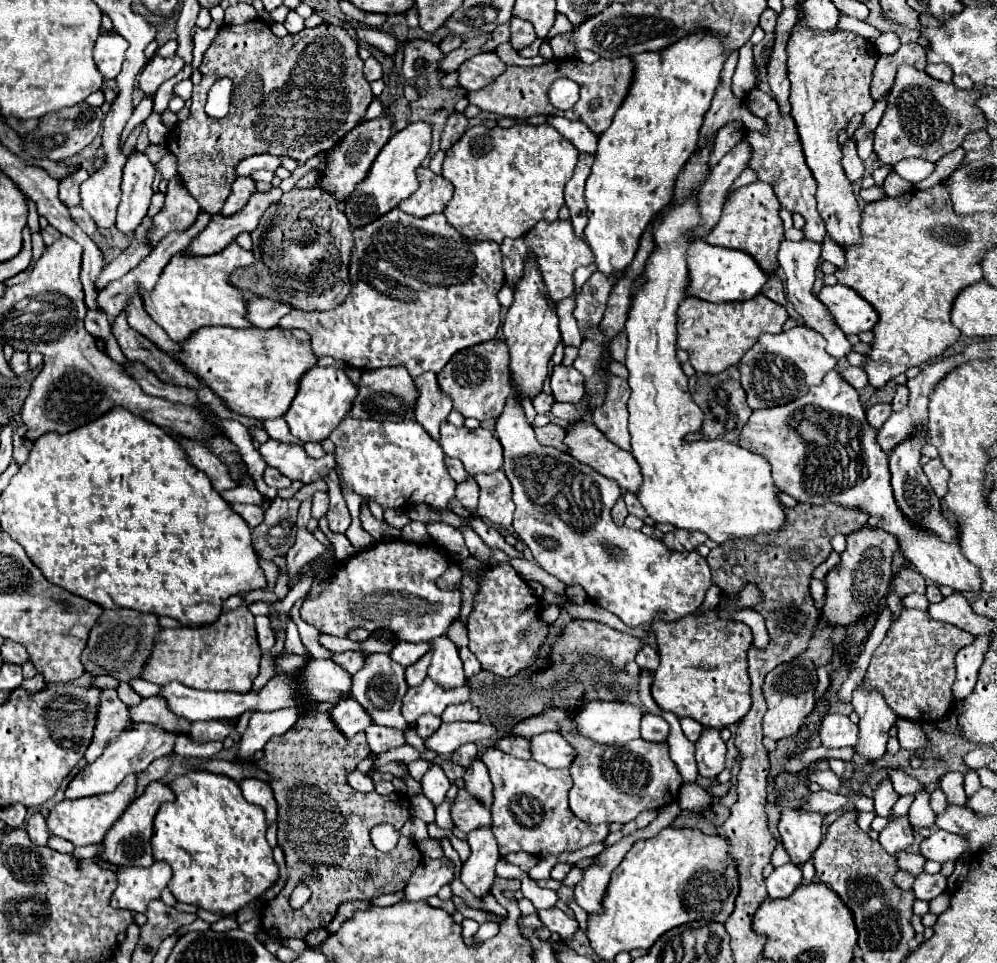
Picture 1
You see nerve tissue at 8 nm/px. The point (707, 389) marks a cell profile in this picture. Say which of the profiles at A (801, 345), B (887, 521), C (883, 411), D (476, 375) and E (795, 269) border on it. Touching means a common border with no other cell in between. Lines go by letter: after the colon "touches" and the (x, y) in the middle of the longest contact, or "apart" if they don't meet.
A: touches (743, 389)
B: touches (743, 426)
C: apart
D: apart
E: apart

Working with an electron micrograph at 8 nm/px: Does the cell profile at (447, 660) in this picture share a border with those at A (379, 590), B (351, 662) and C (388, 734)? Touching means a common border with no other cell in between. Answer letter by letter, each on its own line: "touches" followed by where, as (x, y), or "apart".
A: touches (438, 638)
B: apart
C: apart

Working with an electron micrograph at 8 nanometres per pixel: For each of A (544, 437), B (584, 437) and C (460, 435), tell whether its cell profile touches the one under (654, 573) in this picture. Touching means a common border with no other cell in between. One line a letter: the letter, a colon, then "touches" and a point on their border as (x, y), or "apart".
A: touches (546, 445)
B: touches (595, 470)
C: touches (502, 450)

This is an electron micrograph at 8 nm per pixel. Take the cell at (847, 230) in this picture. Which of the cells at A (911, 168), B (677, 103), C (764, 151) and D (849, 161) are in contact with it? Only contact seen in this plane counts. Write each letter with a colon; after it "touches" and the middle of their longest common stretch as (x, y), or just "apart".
A: apart
B: apart
C: touches (811, 173)
D: touches (843, 166)

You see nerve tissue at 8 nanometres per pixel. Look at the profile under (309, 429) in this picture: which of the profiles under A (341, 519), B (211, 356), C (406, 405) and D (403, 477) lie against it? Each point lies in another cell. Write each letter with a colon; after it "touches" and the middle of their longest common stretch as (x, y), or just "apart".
A: apart
B: touches (298, 387)
C: touches (354, 400)
D: touches (339, 424)

